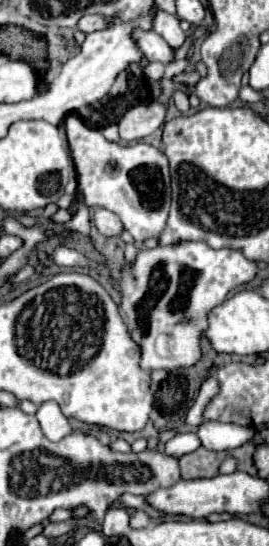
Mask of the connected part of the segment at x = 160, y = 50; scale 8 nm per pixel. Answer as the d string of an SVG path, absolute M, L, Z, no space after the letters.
M135 29L133 39L135 39L137 47L141 49L141 53L147 61L161 61L161 63L173 61L173 49L155 31Z

